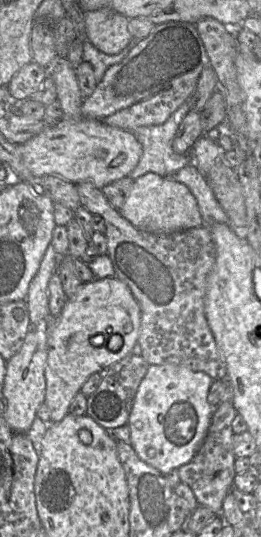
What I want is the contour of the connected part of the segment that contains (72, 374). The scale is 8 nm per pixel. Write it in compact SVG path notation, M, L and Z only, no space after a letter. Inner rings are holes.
M50 244L40 267L32 279L26 303L30 314L30 326L40 320L47 322L48 358L45 366L45 403L50 410L51 423L60 422L69 412L76 394L88 378L104 371L132 353L138 343L141 310L129 287L116 277L105 277L83 282L75 295L68 298L61 314L54 318L49 309L48 285L58 270L60 255Z

